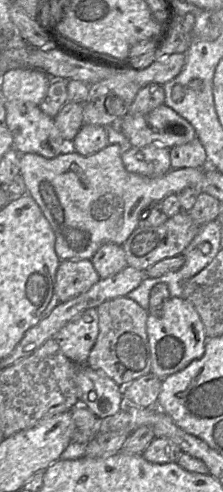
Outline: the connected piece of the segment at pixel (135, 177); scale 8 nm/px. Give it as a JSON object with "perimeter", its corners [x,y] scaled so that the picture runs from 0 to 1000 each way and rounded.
{"perimeter":[[[484,293],[457,305],[395,317],[368,317],[314,299],[247,321],[202,321],[152,311],[90,315],[90,356],[108,364],[121,392],[175,417],[242,472],[247,512],[269,528],[408,526],[466,494],[556,496],[623,457],[637,427],[834,382],[879,382],[897,388],[915,352],[915,339],[767,343],[695,362],[578,350],[547,329],[547,303],[529,293]]]}

